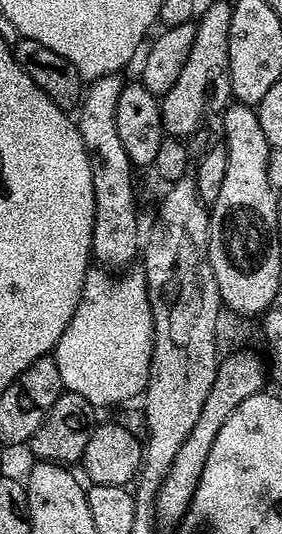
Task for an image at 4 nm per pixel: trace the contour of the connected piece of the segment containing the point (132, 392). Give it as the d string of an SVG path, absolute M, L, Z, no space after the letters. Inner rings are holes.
M107 270L88 271L81 302L65 326L65 334L55 344L54 358L57 370L61 370L61 382L69 392L81 394L95 409L103 410L112 406L126 405L134 401L134 396L144 391L151 376L151 351L153 350L153 318L147 297L147 283L142 271L124 271L112 274Z

